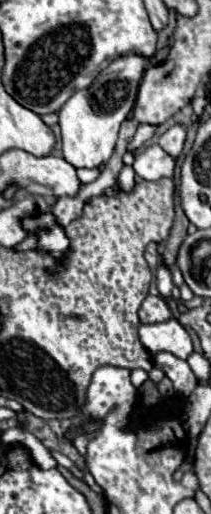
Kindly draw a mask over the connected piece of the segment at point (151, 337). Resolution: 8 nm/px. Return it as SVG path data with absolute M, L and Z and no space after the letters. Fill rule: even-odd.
M174 317L156 325L140 325L138 333L150 355L168 351L180 359L186 359L192 353L190 333Z

